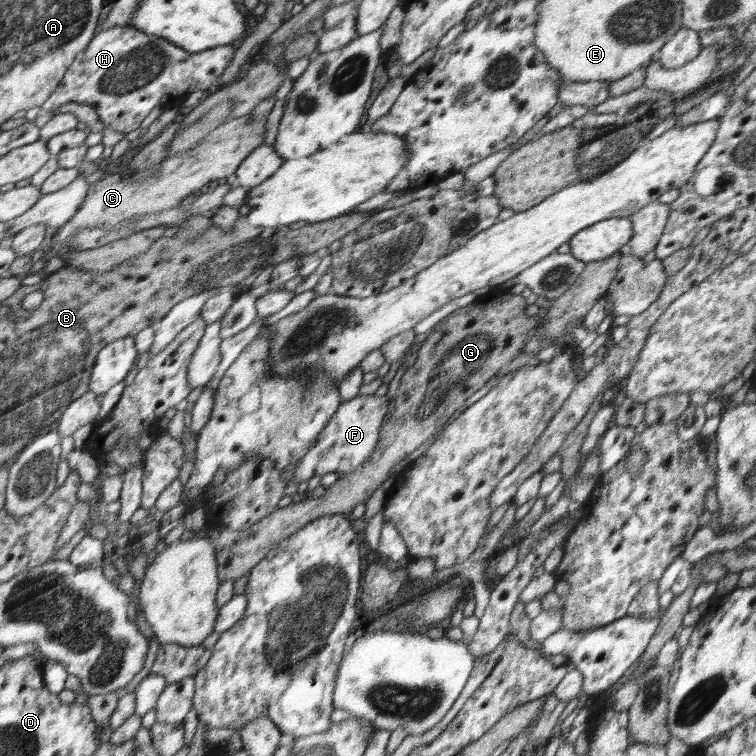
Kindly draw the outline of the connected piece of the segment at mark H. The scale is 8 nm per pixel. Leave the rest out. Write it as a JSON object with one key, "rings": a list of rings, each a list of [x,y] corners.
{"rings":[[[116,25],[96,34],[74,57],[64,80],[41,108],[52,113],[71,102],[88,105],[96,110],[106,128],[128,134],[140,128],[150,112],[164,104],[172,92],[180,98],[189,96],[186,92],[206,91],[216,84],[235,50],[230,44],[191,53],[166,38],[154,37],[133,26]]]}

